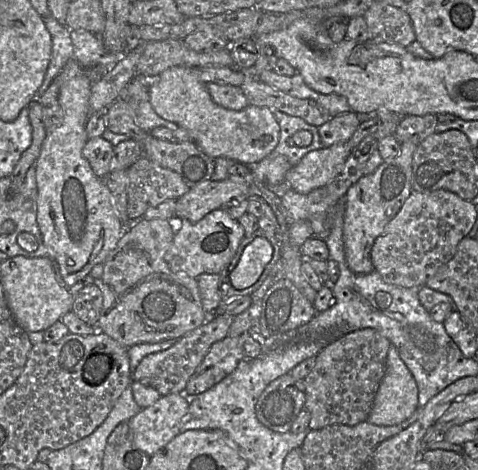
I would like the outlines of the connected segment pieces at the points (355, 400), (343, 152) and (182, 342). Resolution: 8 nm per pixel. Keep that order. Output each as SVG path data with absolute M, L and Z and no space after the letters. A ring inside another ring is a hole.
M372 328L347 333L324 346L313 370L305 377L305 407L310 412L310 430L342 424L357 425L368 419L381 381L386 373L391 342Z
M347 142L309 152L287 172L285 182L300 194L324 187L338 175L351 152Z
M212 315L198 328L187 333L166 350L145 356L132 372L132 380L156 389L161 395L185 393L189 378L201 364L211 346L228 336L234 316Z

